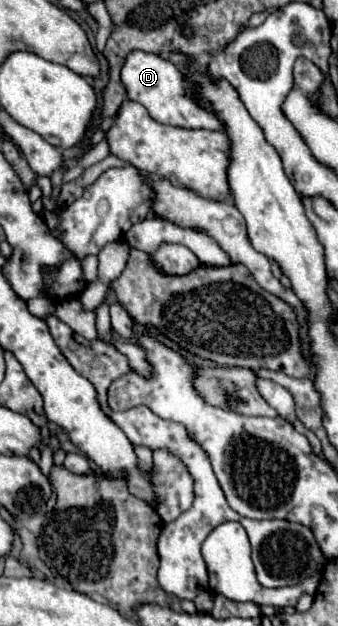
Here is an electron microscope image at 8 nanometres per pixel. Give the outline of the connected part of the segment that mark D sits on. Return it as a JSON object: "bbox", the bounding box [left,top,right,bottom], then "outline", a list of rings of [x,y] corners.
{"bbox":[120,50,222,130],"outline":[[[132,50],[128,52],[122,72],[120,72],[122,84],[128,92],[128,98],[134,102],[140,102],[148,114],[162,122],[162,124],[170,124],[170,126],[180,126],[180,128],[208,128],[208,130],[222,130],[220,120],[212,114],[202,110],[190,92],[190,84],[184,80],[182,72],[168,60],[164,60],[158,54],[148,54],[148,52],[140,52],[140,50]]]}

